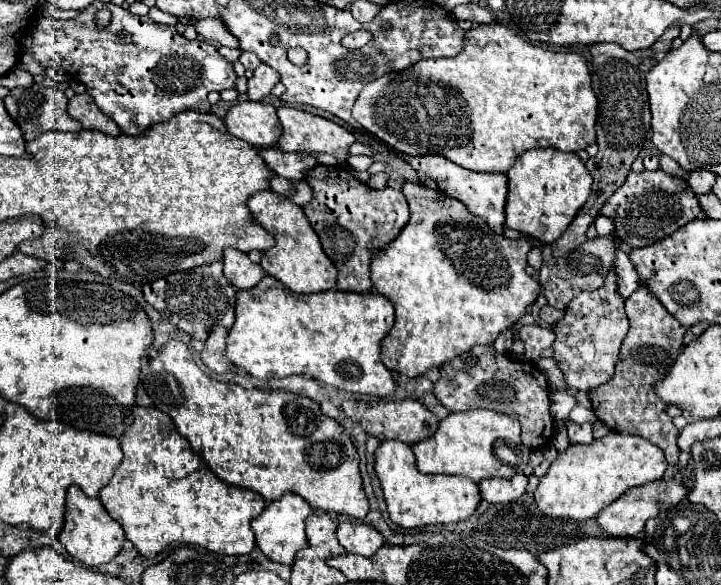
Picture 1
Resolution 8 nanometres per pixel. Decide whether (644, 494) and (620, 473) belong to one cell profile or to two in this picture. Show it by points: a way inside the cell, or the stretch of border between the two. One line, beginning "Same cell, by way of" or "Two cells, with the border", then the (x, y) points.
Two cells, with the border (595, 518), (603, 507), (609, 506), (609, 503), (616, 501), (630, 488), (663, 478)

